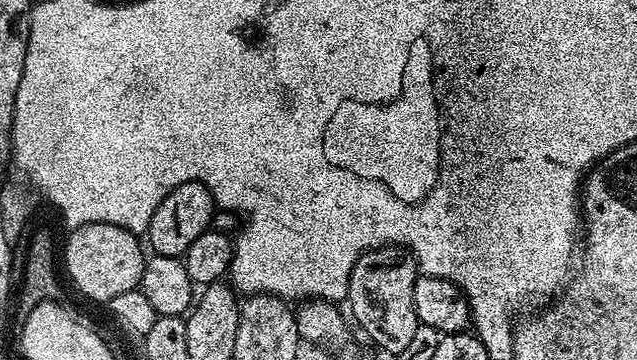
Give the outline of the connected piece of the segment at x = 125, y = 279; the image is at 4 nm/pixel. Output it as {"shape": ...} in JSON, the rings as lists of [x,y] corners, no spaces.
{"shape":[[[97,222],[96,224],[84,224],[83,226],[75,226],[73,227],[73,229],[69,231],[69,233],[70,233],[70,239],[68,239],[66,242],[66,270],[68,273],[70,273],[70,278],[72,281],[74,281],[75,288],[78,289],[79,292],[82,293],[84,297],[91,298],[91,300],[94,302],[102,302],[102,304],[109,304],[110,301],[112,300],[112,296],[120,296],[120,292],[132,292],[133,290],[139,289],[139,287],[141,287],[142,277],[144,276],[144,268],[146,267],[146,260],[148,254],[147,251],[144,249],[144,246],[143,246],[144,251],[142,251],[142,246],[140,243],[138,243],[141,242],[139,235],[133,234],[132,232],[128,232],[127,230],[125,230],[124,228],[120,228],[116,224],[100,224],[99,222]]]}

